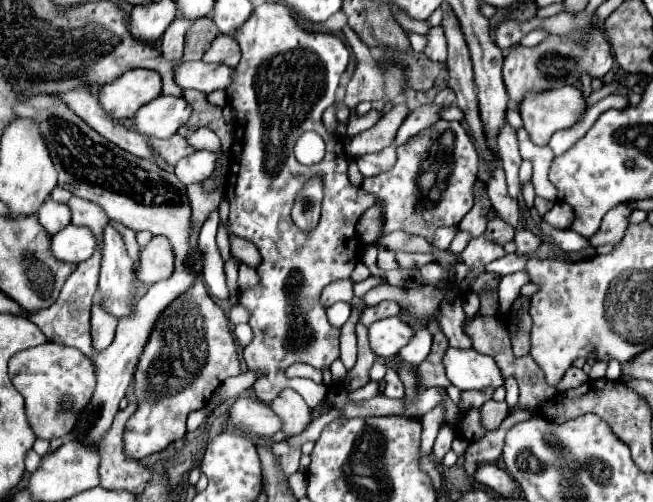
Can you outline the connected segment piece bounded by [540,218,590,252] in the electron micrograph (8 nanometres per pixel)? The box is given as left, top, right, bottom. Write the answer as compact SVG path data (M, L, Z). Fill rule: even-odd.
M540 220L541 230L544 230L546 234L550 234L554 240L556 240L556 244L560 244L560 248L564 250L564 252L580 252L580 250L586 250L586 248L590 248L590 242L586 240L586 238L582 238L580 234L576 234L576 232L572 232L572 230L554 230L552 226L550 226L544 220Z

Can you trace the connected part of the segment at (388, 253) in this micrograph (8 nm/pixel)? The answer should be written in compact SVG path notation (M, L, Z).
M380 250L380 252L378 252L378 268L382 268L382 270L400 268L392 250Z

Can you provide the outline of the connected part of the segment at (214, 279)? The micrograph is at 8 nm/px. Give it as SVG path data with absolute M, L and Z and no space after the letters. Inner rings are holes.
M218 210L210 212L210 216L202 226L200 238L198 238L198 250L204 266L202 278L208 286L208 292L220 300L226 300L228 288L226 288L226 276L224 276L224 260L216 244L216 230L218 230Z

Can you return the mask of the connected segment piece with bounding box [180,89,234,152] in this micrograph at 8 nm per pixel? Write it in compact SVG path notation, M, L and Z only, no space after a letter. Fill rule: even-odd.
M193 89L183 91L184 99L194 108L192 112L192 124L186 124L180 128L180 134L182 136L188 136L192 134L196 128L200 126L208 126L212 128L220 142L222 142L222 150L224 152L230 152L230 146L234 142L234 126L230 122L224 120L222 116L222 110L218 106L212 106L208 100L206 100L206 94Z

